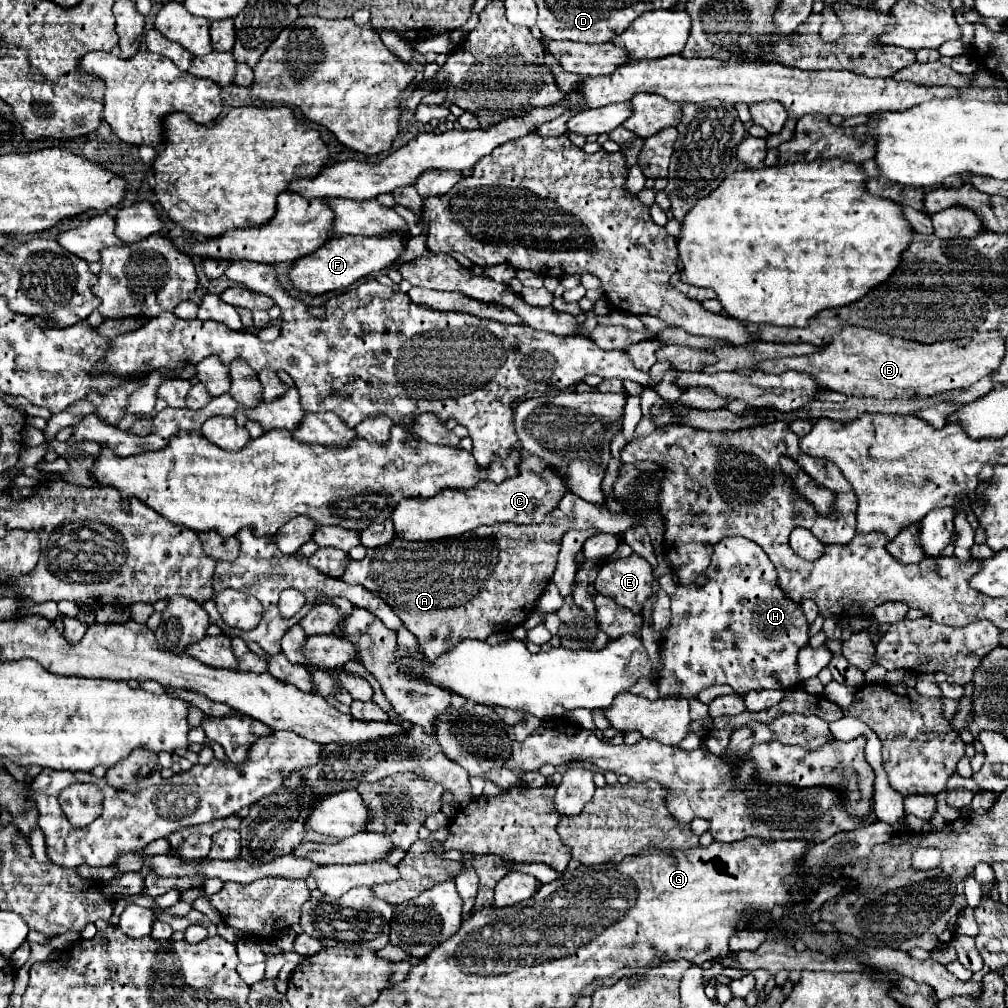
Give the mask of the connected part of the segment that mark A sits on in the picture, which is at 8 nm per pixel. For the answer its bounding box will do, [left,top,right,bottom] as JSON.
[343,492,635,662]

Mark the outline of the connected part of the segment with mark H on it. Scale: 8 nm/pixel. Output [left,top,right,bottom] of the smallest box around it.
[657,538,809,696]

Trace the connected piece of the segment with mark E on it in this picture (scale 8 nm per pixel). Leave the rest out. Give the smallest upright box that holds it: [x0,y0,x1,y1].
[595,554,653,614]

